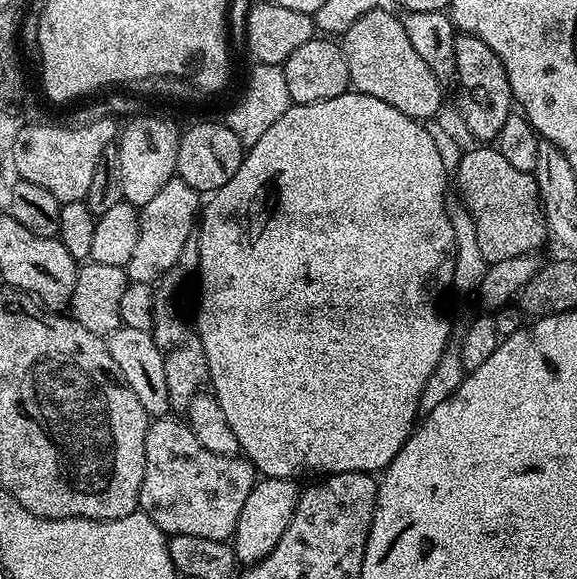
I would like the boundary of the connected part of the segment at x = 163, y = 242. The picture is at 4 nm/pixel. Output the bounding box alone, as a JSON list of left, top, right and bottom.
[124,179,200,282]

